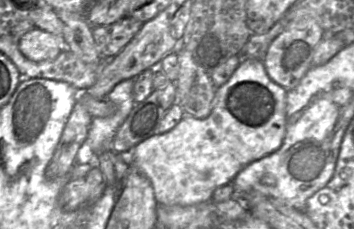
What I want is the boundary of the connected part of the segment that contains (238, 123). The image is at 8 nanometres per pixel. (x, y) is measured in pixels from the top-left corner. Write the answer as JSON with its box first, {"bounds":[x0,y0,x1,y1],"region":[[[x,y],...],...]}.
{"bounds":[126,58,287,205],"region":[[[241,58],[230,79],[216,88],[211,113],[203,119],[185,115],[169,132],[154,135],[138,144],[126,156],[151,182],[160,205],[204,205],[218,187],[231,184],[235,176],[253,161],[276,151],[286,132],[287,90],[274,83],[261,60]]]}

